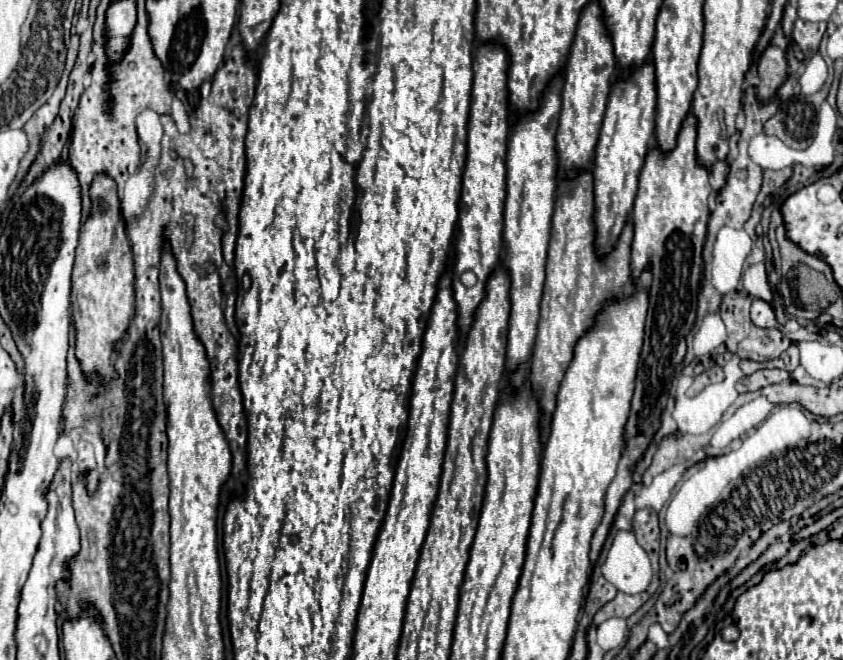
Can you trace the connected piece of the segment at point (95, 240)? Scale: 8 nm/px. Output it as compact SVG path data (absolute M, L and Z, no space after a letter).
M97 174L89 186L91 194L91 214L81 226L79 246L73 266L73 322L77 328L75 352L81 362L83 372L97 372L107 380L115 378L115 370L109 362L109 356L129 328L133 308L135 308L135 290L133 290L133 256L129 238L125 234L125 220L119 206L117 184L107 174Z

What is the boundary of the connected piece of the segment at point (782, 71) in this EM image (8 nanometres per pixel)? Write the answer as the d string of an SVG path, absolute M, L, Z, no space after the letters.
M769 44L759 58L759 68L757 70L759 70L759 78L761 78L761 82L757 86L757 94L761 98L773 98L777 88L787 78L785 52L781 48Z

